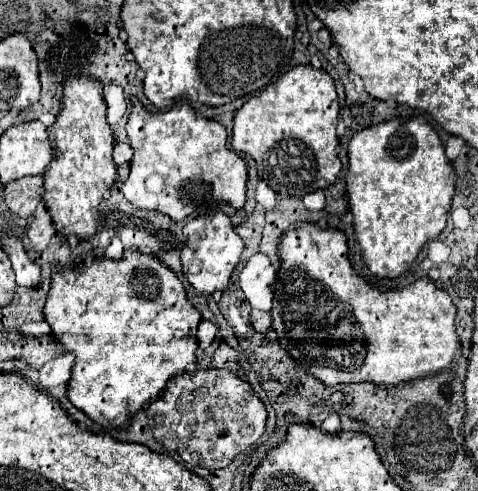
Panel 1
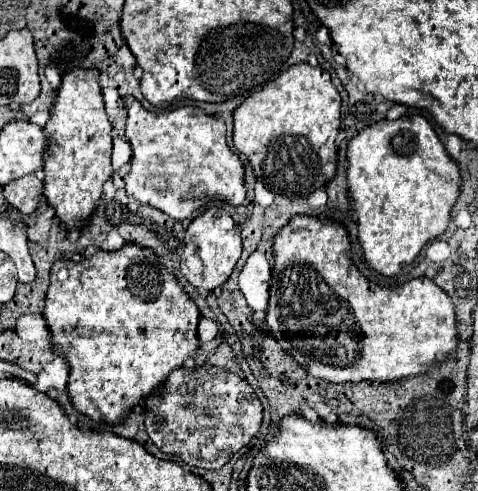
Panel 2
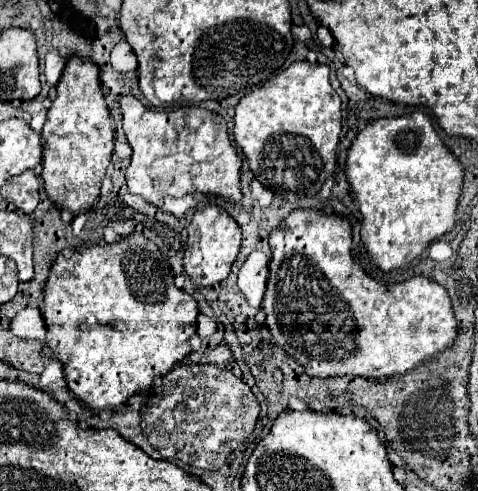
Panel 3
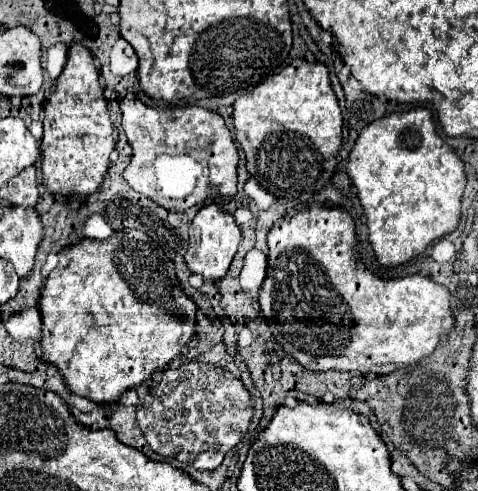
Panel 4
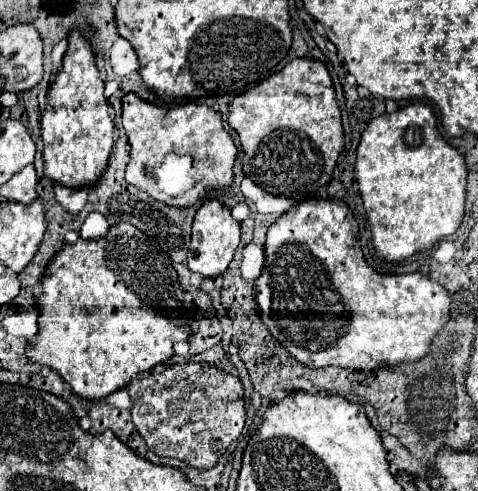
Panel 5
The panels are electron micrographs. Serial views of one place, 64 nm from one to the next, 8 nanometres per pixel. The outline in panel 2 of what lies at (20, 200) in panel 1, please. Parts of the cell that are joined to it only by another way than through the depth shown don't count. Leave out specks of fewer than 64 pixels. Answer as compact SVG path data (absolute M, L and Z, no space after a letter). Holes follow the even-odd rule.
M34 174L16 178L4 186L2 194L24 216L32 214L38 208L38 200L42 194L42 180L38 180Z

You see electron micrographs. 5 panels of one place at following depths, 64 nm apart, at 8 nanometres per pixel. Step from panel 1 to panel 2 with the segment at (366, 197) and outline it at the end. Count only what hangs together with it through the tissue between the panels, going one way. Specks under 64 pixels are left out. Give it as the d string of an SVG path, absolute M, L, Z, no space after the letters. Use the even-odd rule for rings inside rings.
M416 114L416 116L404 116L404 118L398 118L398 120L380 120L372 126L366 126L364 130L360 130L348 144L348 172L346 172L346 178L348 178L348 186L350 186L350 194L352 194L352 200L354 200L354 210L356 210L356 216L358 216L358 240L364 248L364 256L366 256L366 262L378 270L380 274L384 276L394 276L398 274L404 266L412 264L414 258L420 254L420 250L424 248L424 244L428 244L430 240L434 240L436 236L444 234L448 224L450 224L450 212L458 200L458 194L460 194L460 168L458 164L448 156L444 144L438 140L434 128L430 126L430 122Z

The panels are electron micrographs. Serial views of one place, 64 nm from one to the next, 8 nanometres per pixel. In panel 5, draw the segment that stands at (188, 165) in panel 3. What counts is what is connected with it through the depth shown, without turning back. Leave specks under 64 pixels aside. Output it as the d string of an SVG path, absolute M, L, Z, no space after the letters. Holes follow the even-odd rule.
M134 92L124 96L122 108L124 108L122 124L126 130L128 142L132 146L130 162L126 168L128 184L148 192L158 202L164 202L170 206L180 206L180 208L188 208L188 206L196 204L196 200L202 198L208 188L230 190L230 184L234 178L232 166L236 160L236 146L222 126L220 112L216 112L204 104L184 104L178 108L164 110L160 106L154 106L154 104L138 98Z

